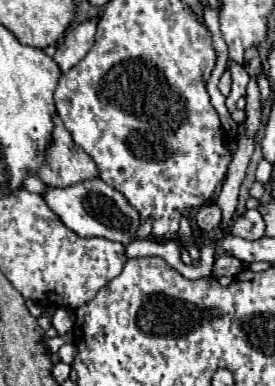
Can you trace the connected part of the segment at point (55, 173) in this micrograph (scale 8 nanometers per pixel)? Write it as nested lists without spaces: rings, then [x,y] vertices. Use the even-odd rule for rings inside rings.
[[[55,116],[53,142],[47,148],[45,156],[47,156],[47,162],[37,172],[37,176],[49,186],[67,188],[99,176],[99,170],[95,170],[93,158],[73,142],[71,134],[65,130],[59,116]]]

